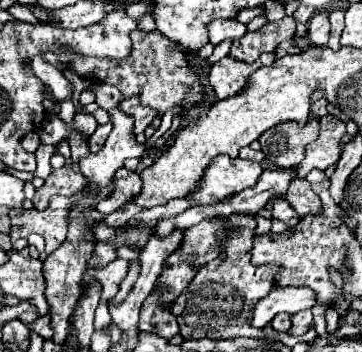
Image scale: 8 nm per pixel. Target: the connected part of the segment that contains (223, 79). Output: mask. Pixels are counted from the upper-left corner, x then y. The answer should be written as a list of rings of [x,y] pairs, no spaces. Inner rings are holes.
[[[224,56],[222,60],[218,60],[218,62],[214,62],[210,66],[208,82],[214,88],[216,98],[222,100],[222,98],[238,94],[246,86],[248,76],[254,70],[258,70],[260,66],[262,66],[260,62],[248,64],[248,62],[238,62],[234,58],[230,58],[230,56]]]

